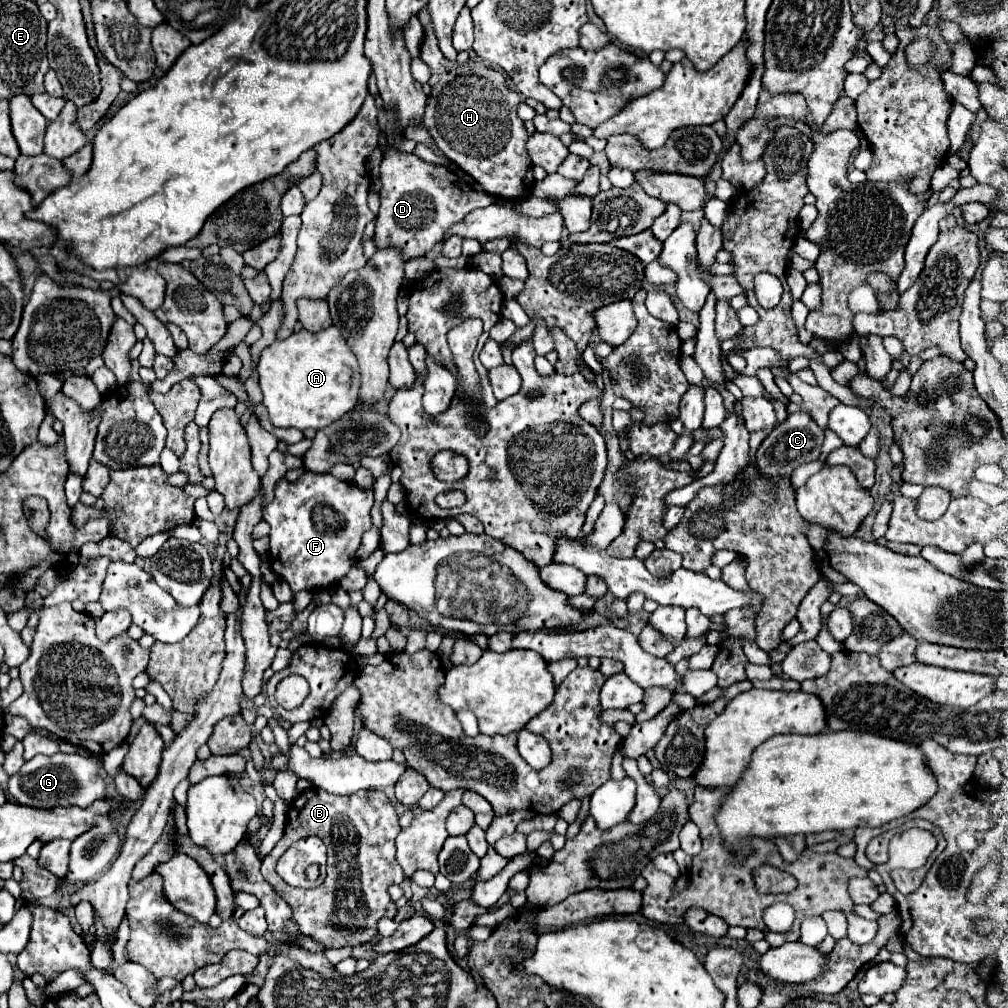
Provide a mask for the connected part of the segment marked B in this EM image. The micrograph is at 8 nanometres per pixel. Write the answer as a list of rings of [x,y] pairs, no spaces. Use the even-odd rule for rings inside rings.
[[[322,789],[300,793],[288,807],[288,819],[282,839],[262,859],[262,875],[274,891],[290,905],[294,923],[304,935],[314,937],[326,947],[356,947],[370,941],[380,917],[394,917],[396,905],[390,901],[388,887],[404,881],[398,867],[394,839],[400,831],[398,815],[384,791],[358,791],[354,795],[332,795]],[[316,835],[328,847],[328,873],[316,889],[290,887],[276,872],[276,864],[296,841]]]

